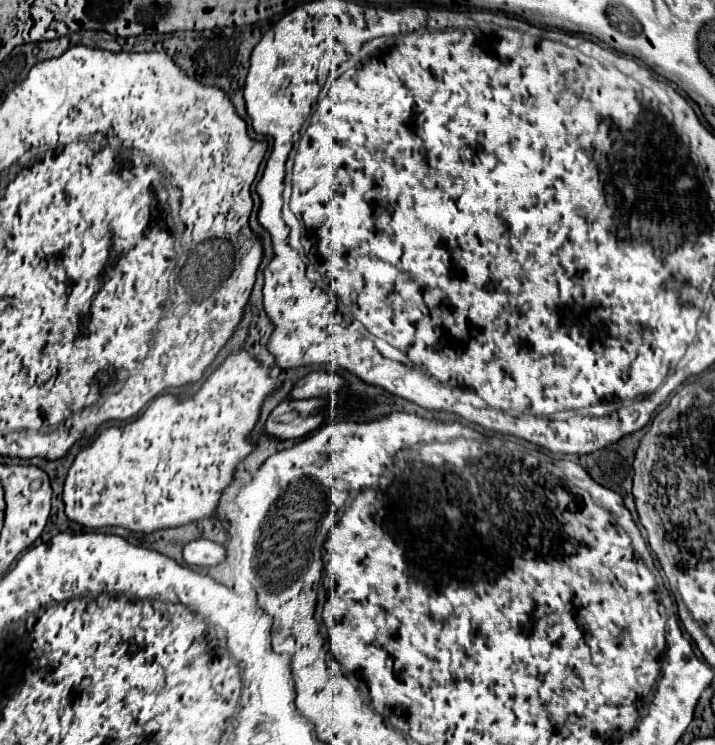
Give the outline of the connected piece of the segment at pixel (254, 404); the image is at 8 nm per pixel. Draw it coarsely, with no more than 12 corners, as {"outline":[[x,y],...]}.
{"outline":[[247,351],[103,429],[63,489],[88,530],[209,517],[273,381]]}

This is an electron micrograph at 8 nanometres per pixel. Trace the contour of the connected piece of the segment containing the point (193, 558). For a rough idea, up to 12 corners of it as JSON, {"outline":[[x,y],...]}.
{"outline":[[209,539],[183,545],[187,565],[217,565],[225,547]]}

